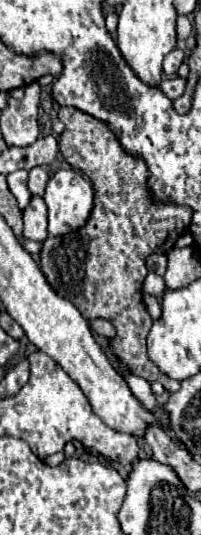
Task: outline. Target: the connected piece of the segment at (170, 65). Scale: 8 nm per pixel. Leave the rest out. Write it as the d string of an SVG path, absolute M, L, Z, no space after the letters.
M173 49L167 57L165 57L165 61L163 61L163 71L167 73L167 75L177 75L177 69L179 69L179 65L183 63L183 51L181 49Z

